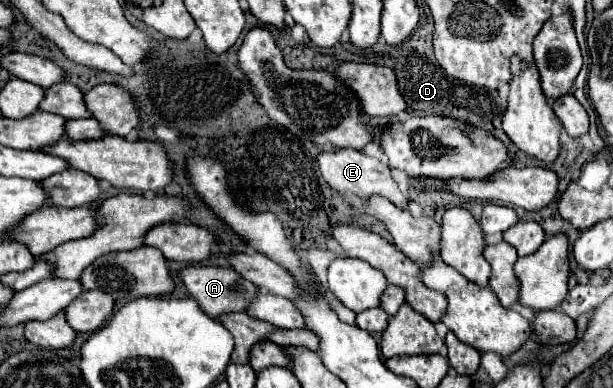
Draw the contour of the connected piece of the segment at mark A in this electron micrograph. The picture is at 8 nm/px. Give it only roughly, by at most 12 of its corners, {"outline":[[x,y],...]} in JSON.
{"outline":[[186,266],[188,294],[210,316],[244,312],[258,288],[232,268]]}

